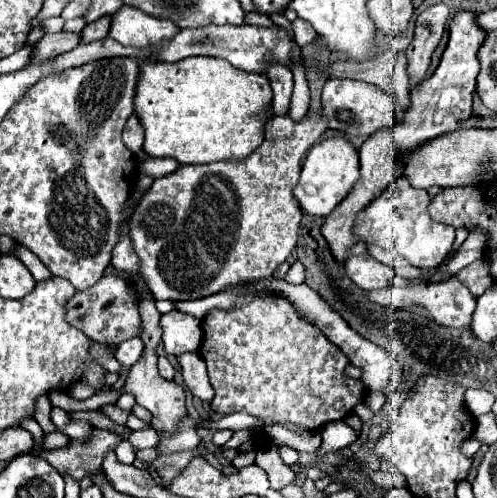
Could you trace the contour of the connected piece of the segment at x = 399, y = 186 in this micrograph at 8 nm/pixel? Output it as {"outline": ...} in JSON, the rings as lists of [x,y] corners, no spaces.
{"outline":[[[399,176],[369,206],[365,206],[357,214],[353,234],[363,244],[373,244],[383,250],[399,252],[411,266],[417,268],[437,266],[451,252],[455,228],[431,220],[427,212],[429,202],[431,196],[427,194],[427,190],[413,188],[407,176]]]}

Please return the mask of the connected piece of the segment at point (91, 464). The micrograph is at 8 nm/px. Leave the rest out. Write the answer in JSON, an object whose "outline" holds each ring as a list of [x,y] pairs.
{"outline":[[[97,430],[89,442],[71,442],[67,448],[61,450],[47,450],[39,454],[45,458],[53,468],[57,468],[61,474],[69,474],[75,480],[81,480],[83,476],[89,476],[93,472],[101,470],[103,456],[109,448],[115,448],[121,442],[121,438],[107,430]]]}

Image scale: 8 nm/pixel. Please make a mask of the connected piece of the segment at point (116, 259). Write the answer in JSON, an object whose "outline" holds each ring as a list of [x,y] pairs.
{"outline":[[[127,220],[123,222],[123,234],[121,234],[121,240],[119,244],[113,248],[113,258],[111,258],[111,264],[117,268],[117,270],[123,270],[123,272],[133,272],[139,276],[139,258],[135,252],[131,252],[131,244],[129,244],[129,236],[127,236]]]}

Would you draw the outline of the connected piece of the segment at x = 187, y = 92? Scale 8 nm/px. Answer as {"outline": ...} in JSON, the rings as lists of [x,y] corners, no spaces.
{"outline":[[[199,56],[179,62],[145,62],[137,84],[135,114],[145,128],[143,150],[149,156],[167,156],[179,164],[243,160],[263,142],[263,120],[271,114],[271,86],[265,74],[243,72],[221,58]]]}

